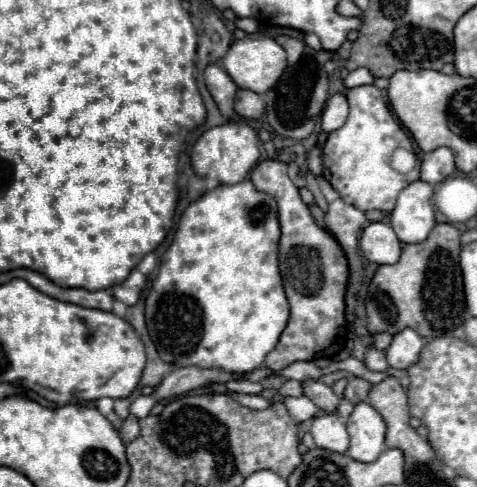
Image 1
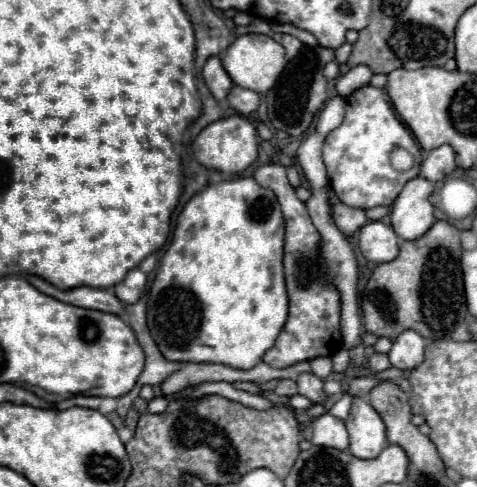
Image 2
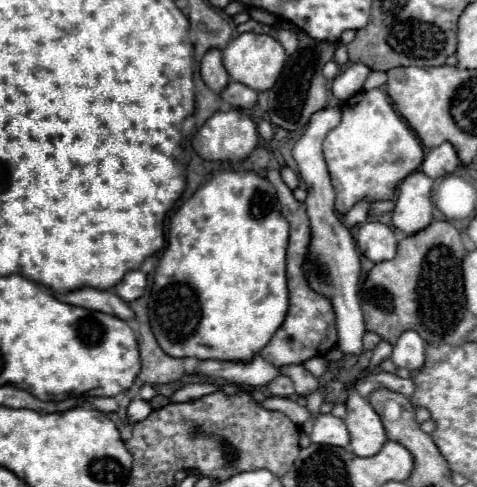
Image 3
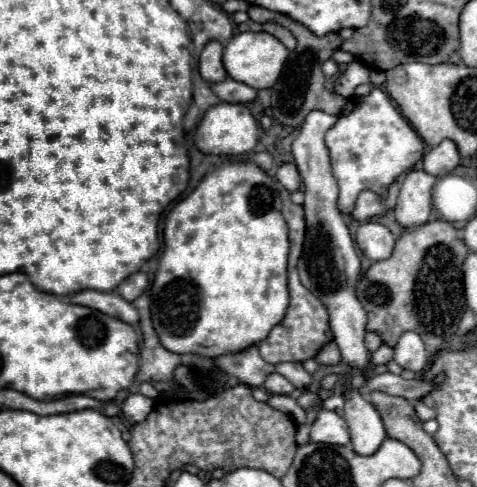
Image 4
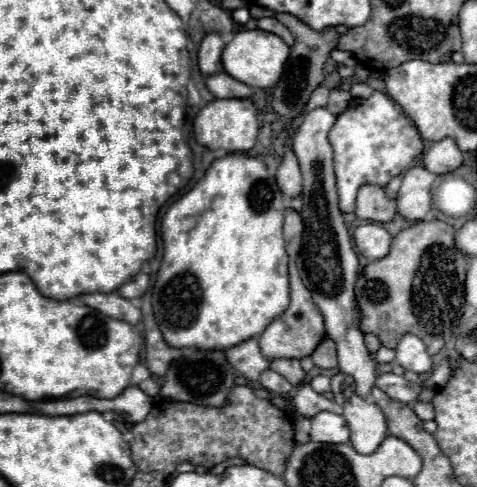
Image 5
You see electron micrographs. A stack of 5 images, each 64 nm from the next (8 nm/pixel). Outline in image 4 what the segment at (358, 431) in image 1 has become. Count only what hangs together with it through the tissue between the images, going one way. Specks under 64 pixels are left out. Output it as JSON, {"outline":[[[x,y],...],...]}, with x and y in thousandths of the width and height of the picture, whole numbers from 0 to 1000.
{"outline":[[[742,801],[734,821],[721,830],[721,858],[730,858],[734,903],[746,932],[776,936],[788,920],[797,920],[809,899],[809,883],[792,842],[767,813]]]}

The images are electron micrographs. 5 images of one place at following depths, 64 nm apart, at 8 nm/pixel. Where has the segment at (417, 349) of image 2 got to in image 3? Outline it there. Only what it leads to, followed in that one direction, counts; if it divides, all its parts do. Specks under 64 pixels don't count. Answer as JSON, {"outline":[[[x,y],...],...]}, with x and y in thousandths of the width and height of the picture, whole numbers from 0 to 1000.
{"outline":[[[855,678],[826,706],[826,723],[822,723],[818,739],[834,756],[855,756],[855,760],[872,764],[889,752],[889,719],[893,719],[893,702],[881,694],[881,686]]]}

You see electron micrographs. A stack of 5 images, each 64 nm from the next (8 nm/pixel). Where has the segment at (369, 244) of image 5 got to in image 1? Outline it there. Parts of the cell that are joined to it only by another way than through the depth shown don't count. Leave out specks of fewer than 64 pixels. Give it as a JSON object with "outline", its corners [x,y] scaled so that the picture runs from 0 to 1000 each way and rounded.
{"outline":[[[776,456],[755,485],[755,513],[784,542],[826,542],[839,530],[843,501],[818,460]]]}

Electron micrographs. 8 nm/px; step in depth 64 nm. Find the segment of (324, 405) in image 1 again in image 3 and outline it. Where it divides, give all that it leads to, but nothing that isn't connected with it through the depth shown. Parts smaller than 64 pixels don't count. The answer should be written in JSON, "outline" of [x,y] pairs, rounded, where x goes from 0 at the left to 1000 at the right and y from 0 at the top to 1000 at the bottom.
{"outline":[[[604,747],[604,752],[587,756],[587,764],[616,784],[621,809],[629,809],[629,813],[646,813],[667,797],[667,780],[633,747]]]}

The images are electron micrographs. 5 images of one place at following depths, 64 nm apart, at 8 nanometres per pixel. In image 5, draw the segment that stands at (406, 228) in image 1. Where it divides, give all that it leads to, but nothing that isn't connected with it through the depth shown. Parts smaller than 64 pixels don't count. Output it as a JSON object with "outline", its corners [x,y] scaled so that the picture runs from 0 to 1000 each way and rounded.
{"outline":[[[864,341],[847,353],[843,382],[834,394],[834,435],[855,452],[889,452],[901,435],[901,390],[914,357],[889,341]]]}

